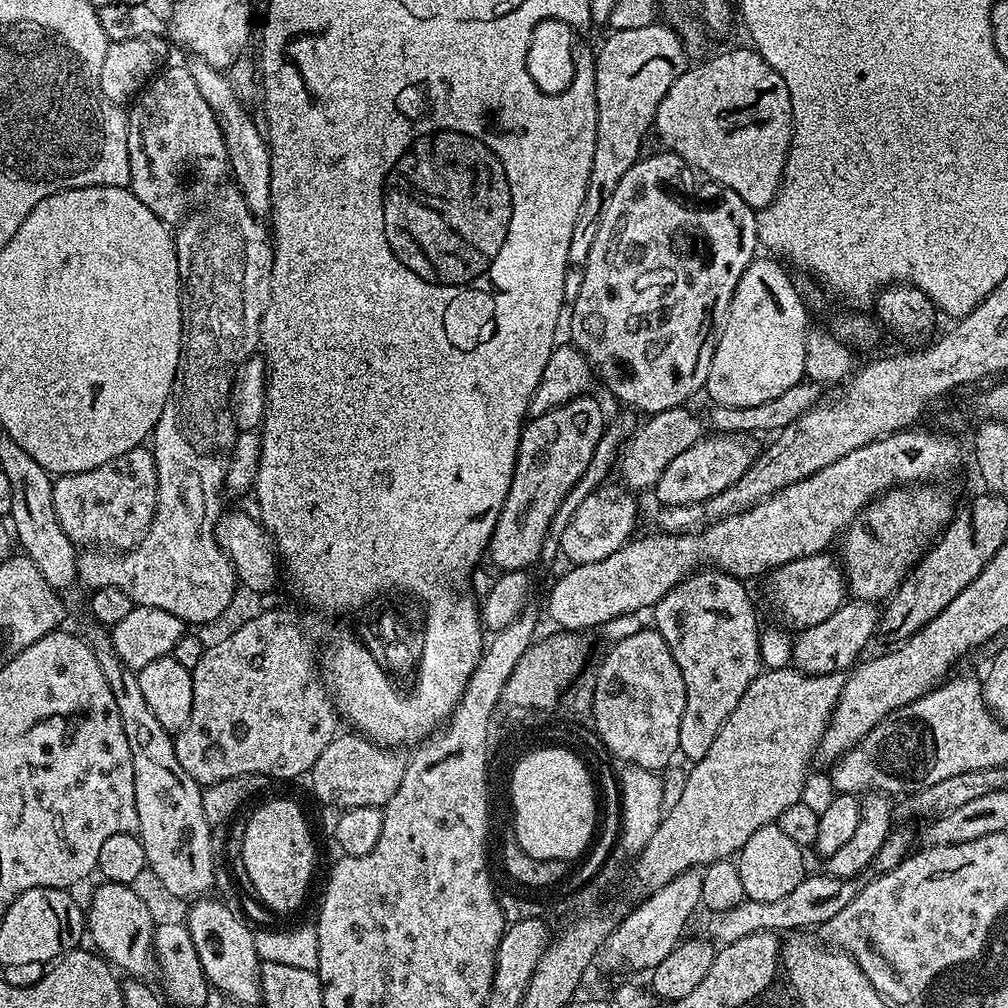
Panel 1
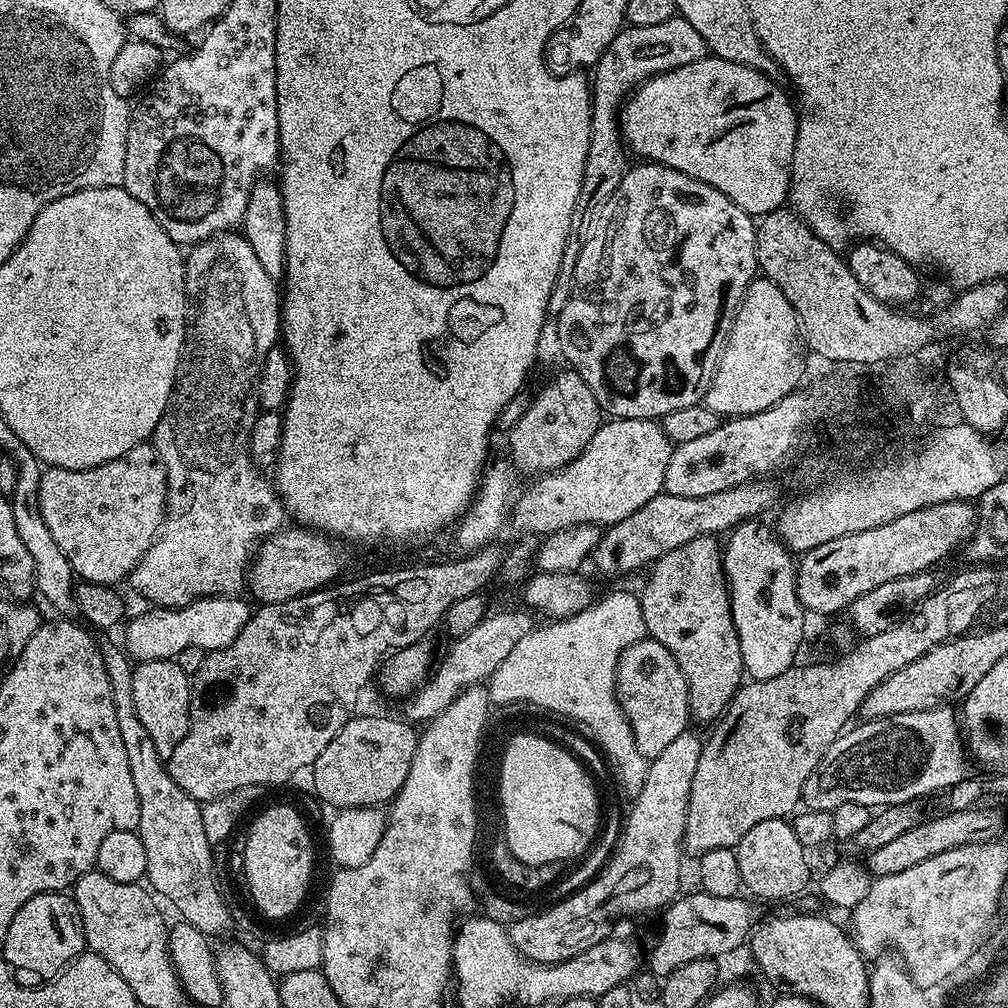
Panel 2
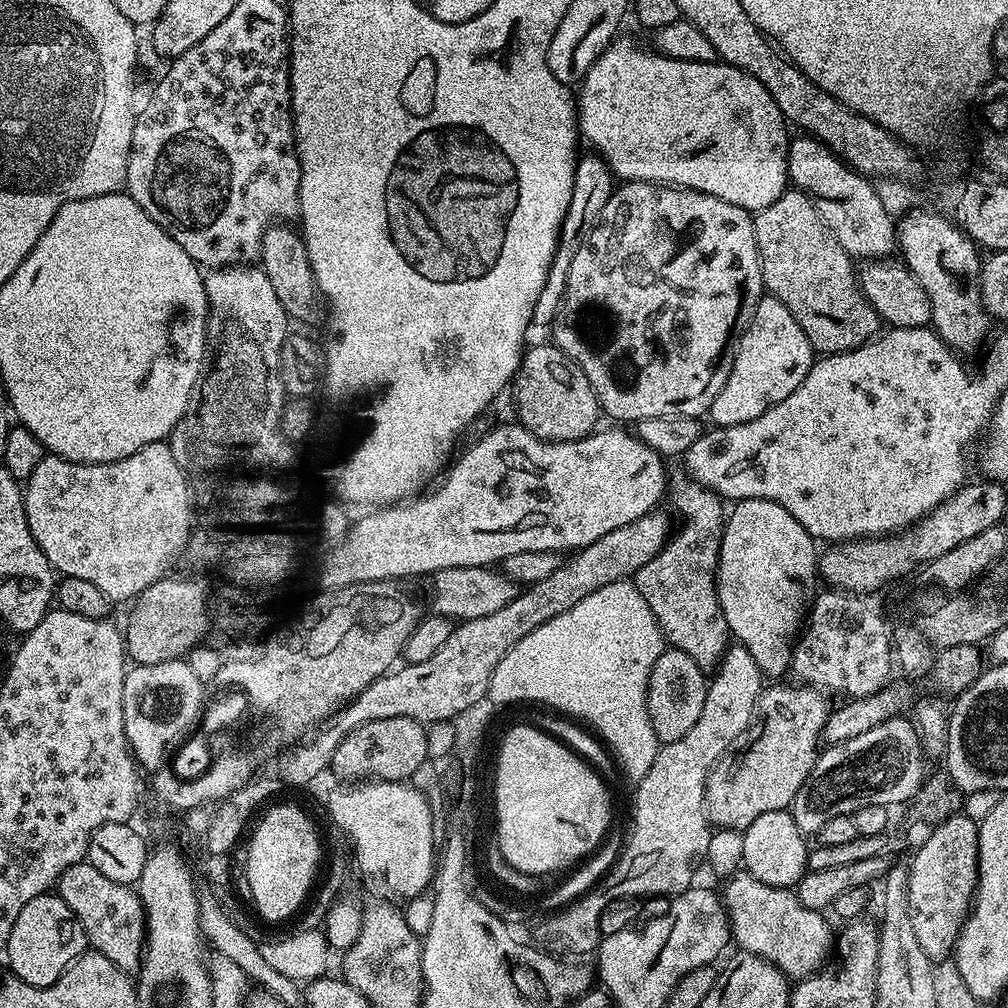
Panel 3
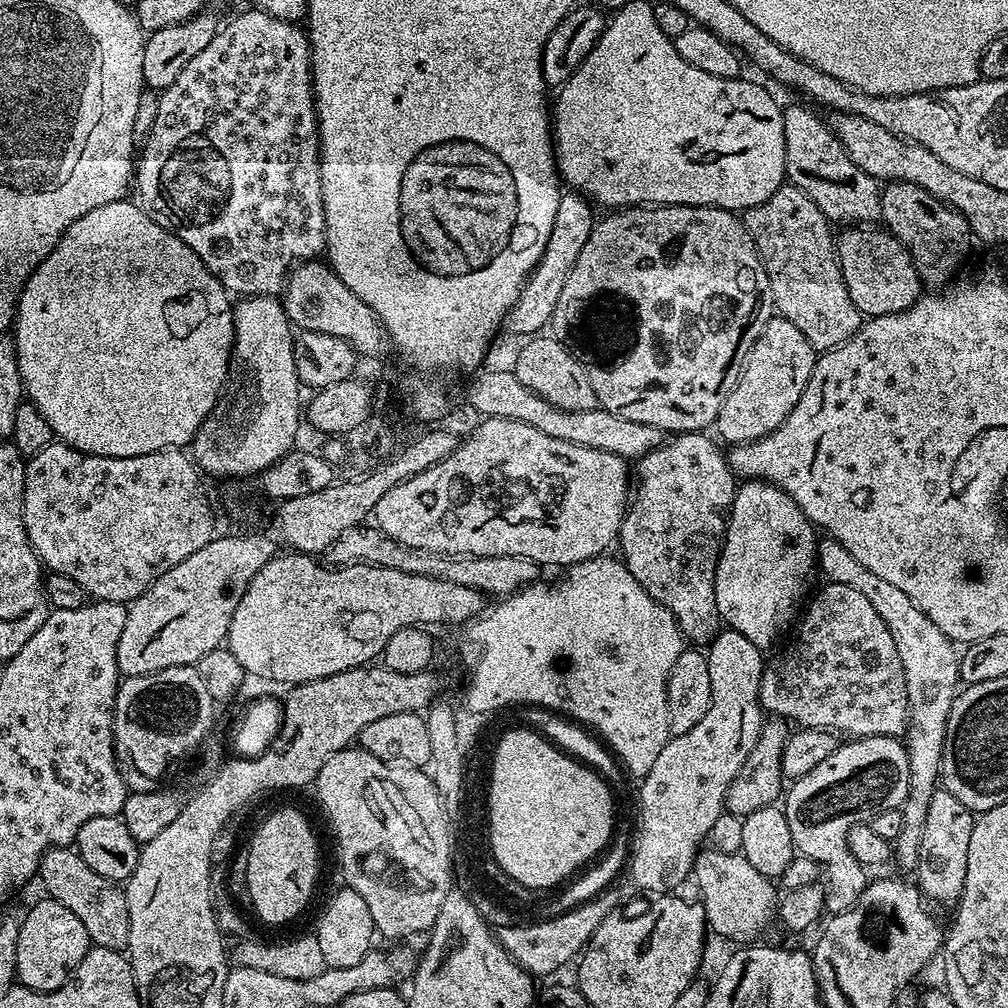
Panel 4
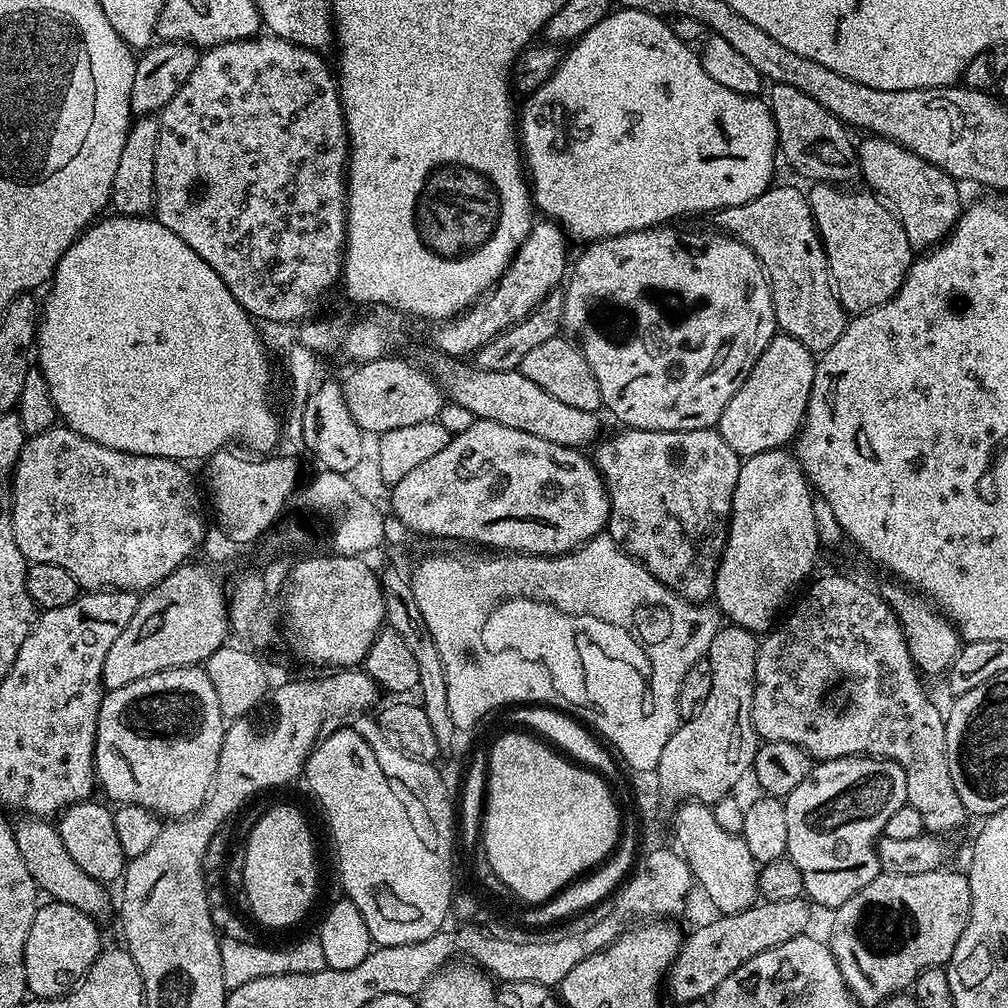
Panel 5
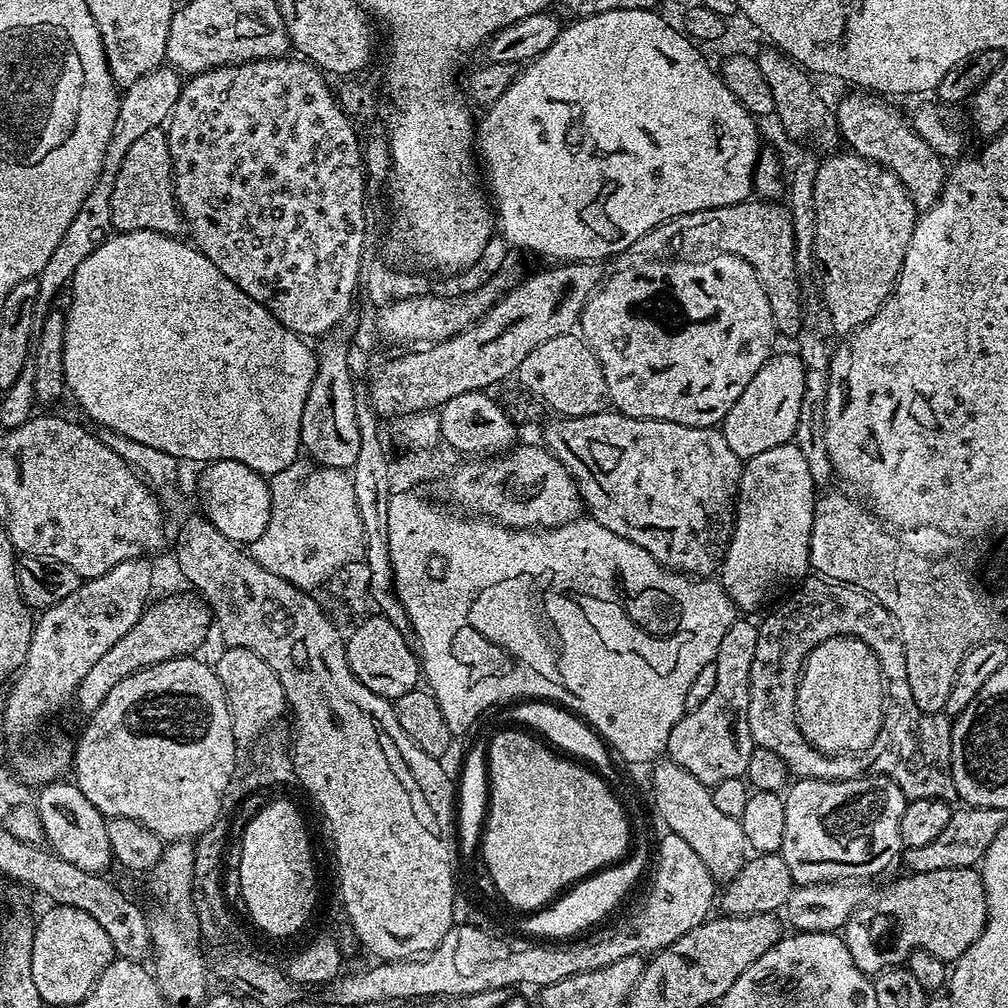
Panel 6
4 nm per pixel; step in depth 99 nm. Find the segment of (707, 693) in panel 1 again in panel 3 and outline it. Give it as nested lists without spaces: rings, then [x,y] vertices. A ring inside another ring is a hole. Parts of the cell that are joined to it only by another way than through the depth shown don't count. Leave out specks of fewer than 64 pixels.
[[[687,474],[676,476],[673,480],[671,477],[667,481],[666,492],[666,500],[672,503],[671,511],[680,512],[684,525],[677,532],[675,529],[664,549],[654,558],[650,558],[650,562],[646,562],[642,570],[636,572],[634,583],[642,598],[646,598],[646,606],[650,606],[665,641],[671,647],[690,654],[690,658],[694,658],[694,662],[701,669],[712,670],[724,657],[724,651],[730,647],[728,623],[722,614],[722,606],[716,593],[716,570],[720,567],[720,547],[724,537],[726,504],[716,493]]]

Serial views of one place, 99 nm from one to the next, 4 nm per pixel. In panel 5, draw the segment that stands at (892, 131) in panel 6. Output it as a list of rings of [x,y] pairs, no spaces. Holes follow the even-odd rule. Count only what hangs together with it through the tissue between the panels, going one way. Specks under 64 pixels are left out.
[[[871,134],[863,138],[865,140],[858,144],[858,159],[860,176],[869,184],[865,185],[899,218],[913,249],[935,248],[947,238],[960,219],[962,203],[960,192],[956,189],[959,188],[957,181],[938,166],[918,158],[918,154],[898,146],[893,140]]]

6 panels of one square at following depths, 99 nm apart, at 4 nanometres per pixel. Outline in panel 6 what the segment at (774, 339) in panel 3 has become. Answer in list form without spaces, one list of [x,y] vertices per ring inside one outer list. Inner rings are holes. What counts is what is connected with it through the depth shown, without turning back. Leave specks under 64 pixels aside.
[[[795,351],[780,352],[769,356],[763,366],[750,378],[750,386],[742,390],[742,395],[726,414],[722,421],[722,431],[726,446],[740,456],[741,461],[748,461],[762,450],[774,450],[774,446],[789,443],[798,426],[798,414],[801,409],[803,391],[806,387],[806,374],[803,364]]]

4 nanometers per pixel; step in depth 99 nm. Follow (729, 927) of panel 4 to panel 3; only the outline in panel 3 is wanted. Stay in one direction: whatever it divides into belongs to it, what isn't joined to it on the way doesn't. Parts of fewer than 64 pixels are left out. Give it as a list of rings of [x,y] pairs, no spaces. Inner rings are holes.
[[[746,870],[727,877],[723,884],[722,903],[737,949],[762,957],[792,982],[811,976],[827,961],[834,948],[834,932],[828,929],[824,912],[802,906],[795,891],[766,886]]]

